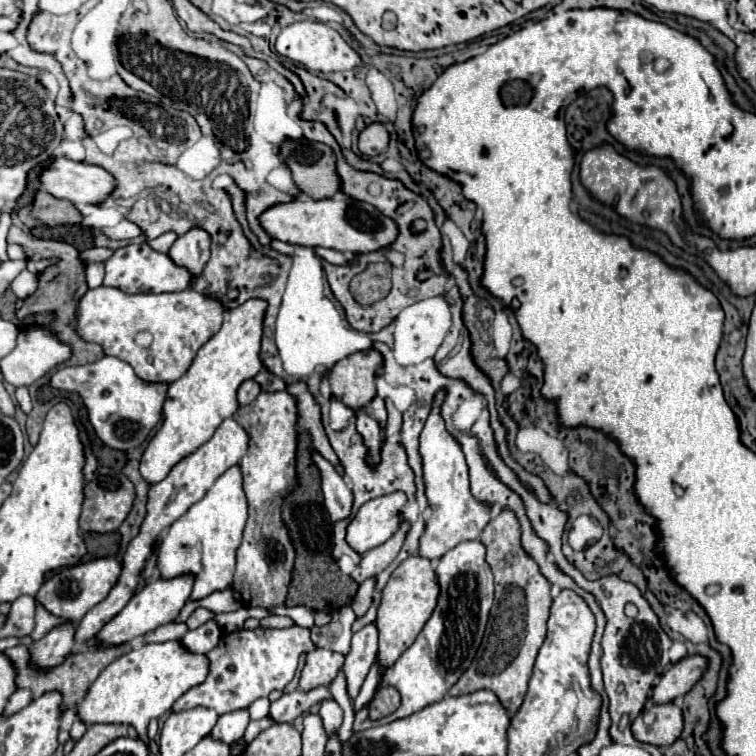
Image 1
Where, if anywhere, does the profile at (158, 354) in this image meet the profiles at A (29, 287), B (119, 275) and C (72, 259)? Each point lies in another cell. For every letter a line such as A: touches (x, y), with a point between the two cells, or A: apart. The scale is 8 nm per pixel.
A: apart
B: touches (145, 292)
C: touches (77, 324)

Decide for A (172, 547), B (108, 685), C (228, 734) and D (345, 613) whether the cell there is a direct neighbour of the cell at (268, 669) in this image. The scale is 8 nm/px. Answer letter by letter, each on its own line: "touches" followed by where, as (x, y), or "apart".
A: apart
B: touches (194, 685)
C: touches (233, 711)
D: touches (311, 638)

